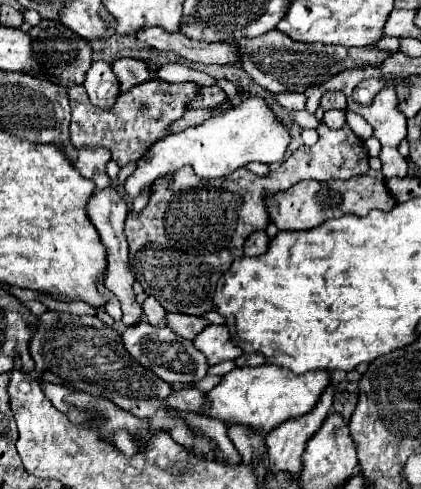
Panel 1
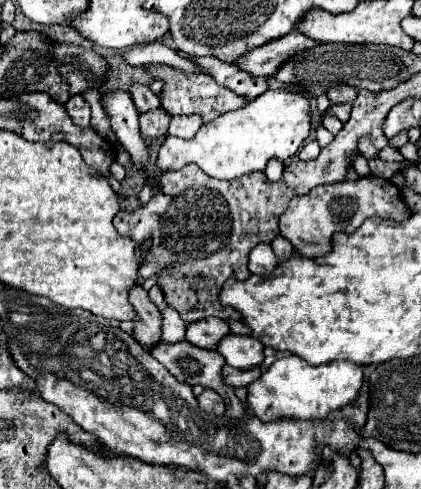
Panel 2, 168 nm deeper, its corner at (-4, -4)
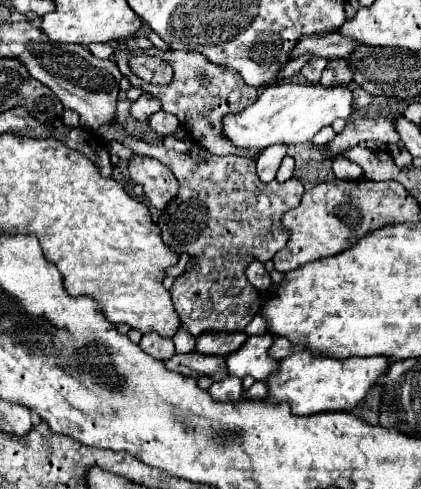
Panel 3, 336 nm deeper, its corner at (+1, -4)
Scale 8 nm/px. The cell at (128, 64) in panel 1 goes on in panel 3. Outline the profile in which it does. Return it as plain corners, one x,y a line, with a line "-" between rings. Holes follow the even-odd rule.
142,94
136,102
132,102
132,116
140,122
148,122
152,114
160,112
160,100
156,100
152,94

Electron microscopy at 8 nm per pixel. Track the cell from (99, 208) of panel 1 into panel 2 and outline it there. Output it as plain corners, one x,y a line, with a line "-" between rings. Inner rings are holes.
135,284
133,288
129,288
127,298
137,314
137,320
133,322
135,340
139,340
139,344
145,348
161,342
161,312
151,304
147,292
139,284

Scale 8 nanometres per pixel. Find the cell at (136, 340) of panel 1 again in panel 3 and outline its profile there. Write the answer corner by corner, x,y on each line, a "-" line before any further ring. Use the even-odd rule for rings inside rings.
198,352
176,354
166,362
166,368
184,376
210,376
214,382
222,380
228,374
226,360
222,356
206,356

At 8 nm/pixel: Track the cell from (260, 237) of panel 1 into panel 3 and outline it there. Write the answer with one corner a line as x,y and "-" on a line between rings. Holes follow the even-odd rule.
252,262
252,264
248,266
248,272
246,272
246,276
248,276
250,284
252,284
252,286
256,286
260,292
264,292
264,290
268,290
268,288
272,286
270,274
266,272
264,264
260,264
260,262

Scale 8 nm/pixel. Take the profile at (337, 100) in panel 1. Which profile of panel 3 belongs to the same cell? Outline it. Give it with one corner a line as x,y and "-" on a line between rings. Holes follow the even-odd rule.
334,58
328,60
328,66
322,72
320,84
322,86
346,86
352,82
352,70
348,60
344,58

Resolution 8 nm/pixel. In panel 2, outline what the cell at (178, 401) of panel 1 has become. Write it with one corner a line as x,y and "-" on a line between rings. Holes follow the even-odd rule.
203,390
201,396
197,396
197,402
199,402
199,408
207,414
215,414
215,416
221,416
225,412
225,404
223,404
223,398
215,392
215,390

